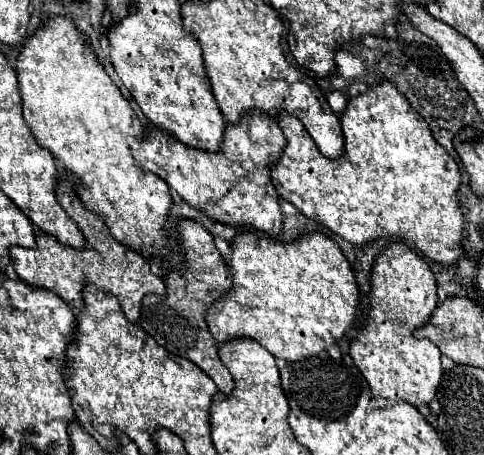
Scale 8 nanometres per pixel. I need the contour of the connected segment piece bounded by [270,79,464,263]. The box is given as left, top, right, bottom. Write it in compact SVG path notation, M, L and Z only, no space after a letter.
M388 79L368 87L368 91L358 97L350 97L346 111L340 115L340 123L344 133L344 151L340 159L328 159L316 149L314 139L306 133L298 117L286 111L278 113L278 125L288 141L280 161L272 165L270 173L278 195L290 201L306 217L322 223L352 245L364 245L380 237L400 239L416 245L436 263L454 263L460 257L464 243L464 215L456 195L460 187L460 169L446 149L436 143L428 123L410 107L408 99Z

